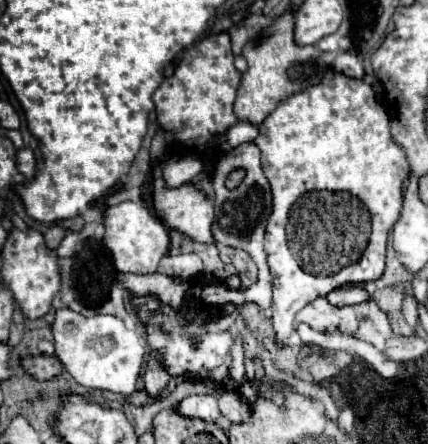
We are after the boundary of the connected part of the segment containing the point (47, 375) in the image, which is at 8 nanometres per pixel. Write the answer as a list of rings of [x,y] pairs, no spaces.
[[[24,357],[22,367],[38,381],[52,379],[60,373],[60,363],[54,361],[52,357]]]

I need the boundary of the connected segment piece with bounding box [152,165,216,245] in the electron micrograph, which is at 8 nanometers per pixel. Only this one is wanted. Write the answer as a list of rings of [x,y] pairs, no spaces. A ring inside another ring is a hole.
[[[162,165],[154,167],[154,193],[152,193],[152,201],[154,201],[154,211],[160,217],[160,221],[164,225],[168,225],[170,229],[178,229],[184,235],[192,237],[198,243],[216,243],[214,235],[212,235],[212,223],[214,223],[214,207],[210,205],[210,201],[192,185],[182,185],[178,189],[168,189],[162,181]]]

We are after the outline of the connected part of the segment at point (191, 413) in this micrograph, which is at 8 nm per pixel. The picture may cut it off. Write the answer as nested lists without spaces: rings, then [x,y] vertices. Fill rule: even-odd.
[[[208,393],[208,395],[192,395],[180,401],[178,405],[180,413],[188,413],[188,417],[196,417],[202,421],[216,421],[220,415],[218,411],[218,395]]]

